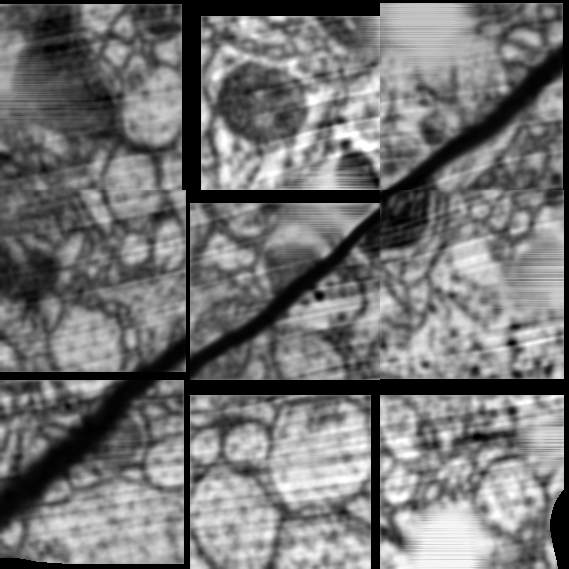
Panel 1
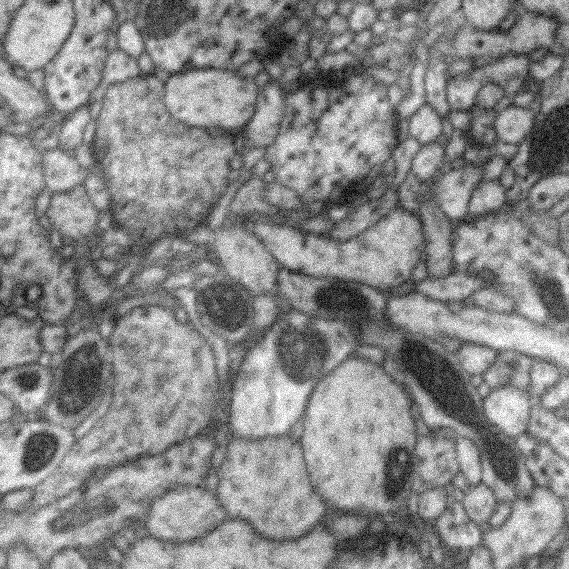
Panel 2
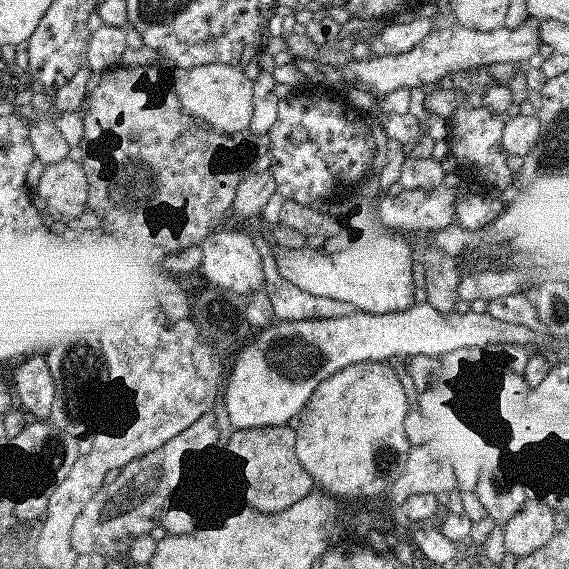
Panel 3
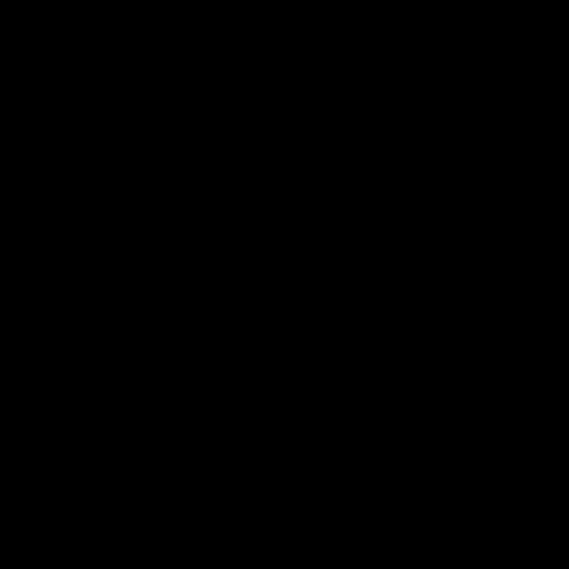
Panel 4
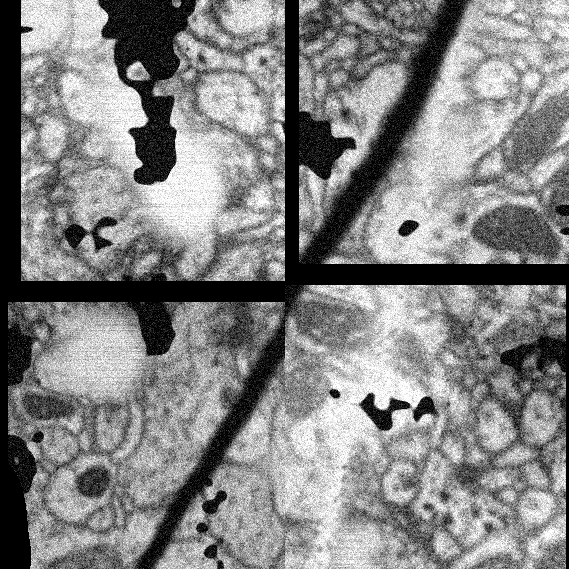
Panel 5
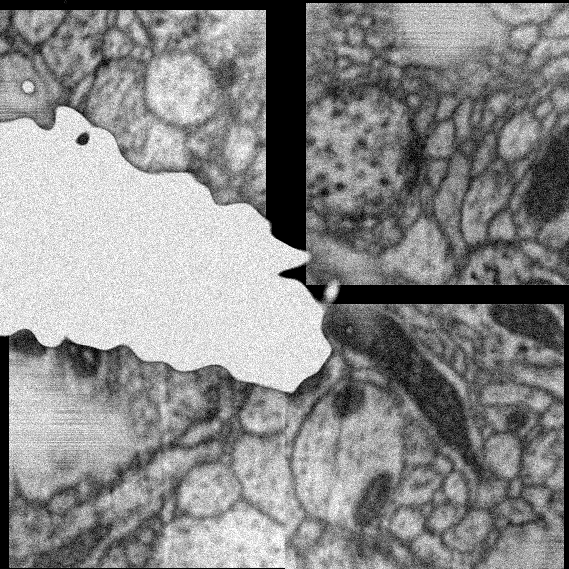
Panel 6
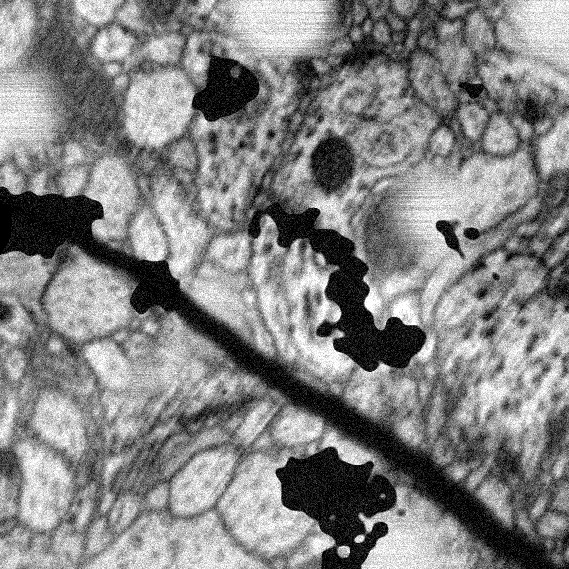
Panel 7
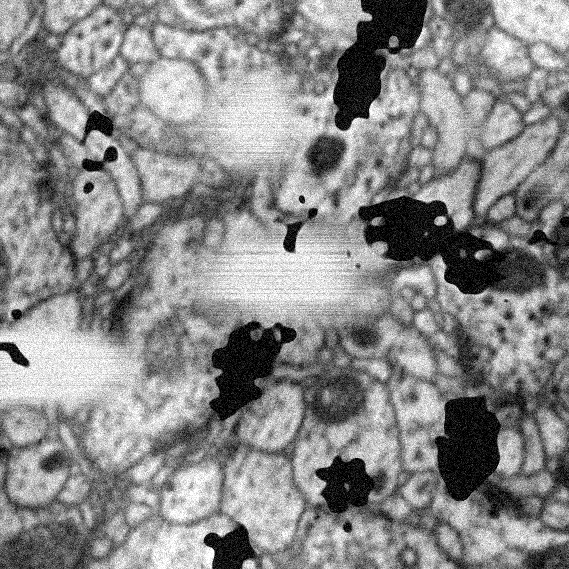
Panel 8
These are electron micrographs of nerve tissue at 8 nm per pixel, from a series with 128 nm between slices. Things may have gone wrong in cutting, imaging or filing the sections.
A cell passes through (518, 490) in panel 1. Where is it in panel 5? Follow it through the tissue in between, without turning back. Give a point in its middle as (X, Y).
(496, 428)

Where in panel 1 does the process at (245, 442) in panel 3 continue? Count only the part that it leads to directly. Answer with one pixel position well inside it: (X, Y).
(233, 521)

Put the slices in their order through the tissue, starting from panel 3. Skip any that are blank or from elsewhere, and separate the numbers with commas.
3, 2, 6, 5, 8, 7, 1

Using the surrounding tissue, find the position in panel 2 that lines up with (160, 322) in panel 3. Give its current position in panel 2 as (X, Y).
(163, 319)

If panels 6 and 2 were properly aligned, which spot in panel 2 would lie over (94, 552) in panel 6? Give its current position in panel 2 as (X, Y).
(52, 545)

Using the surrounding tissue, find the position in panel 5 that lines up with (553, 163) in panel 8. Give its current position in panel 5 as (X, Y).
(549, 119)

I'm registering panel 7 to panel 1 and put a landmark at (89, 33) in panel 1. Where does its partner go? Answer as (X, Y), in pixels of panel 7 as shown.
(97, 25)

